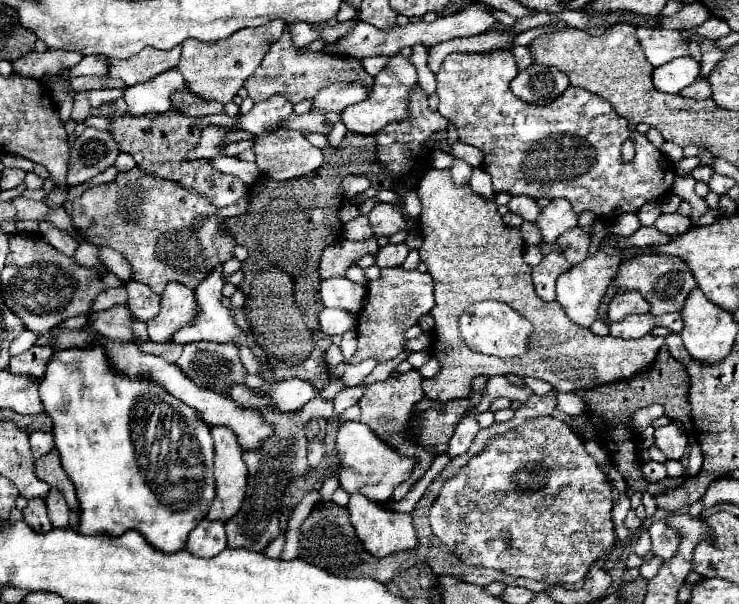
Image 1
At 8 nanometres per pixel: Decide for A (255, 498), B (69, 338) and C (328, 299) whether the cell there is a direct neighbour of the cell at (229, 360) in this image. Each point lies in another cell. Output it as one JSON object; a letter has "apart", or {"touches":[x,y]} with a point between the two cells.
{"A":{"touches":[233,384]},"B":{"touches":[199,382]},"C":"apart"}

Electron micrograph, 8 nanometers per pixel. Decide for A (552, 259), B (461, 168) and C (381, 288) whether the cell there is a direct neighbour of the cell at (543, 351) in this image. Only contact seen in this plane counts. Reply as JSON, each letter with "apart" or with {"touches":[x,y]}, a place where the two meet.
{"A":{"touches":[535,290]},"B":{"touches":[453,180]},"C":{"touches":[434,289]}}

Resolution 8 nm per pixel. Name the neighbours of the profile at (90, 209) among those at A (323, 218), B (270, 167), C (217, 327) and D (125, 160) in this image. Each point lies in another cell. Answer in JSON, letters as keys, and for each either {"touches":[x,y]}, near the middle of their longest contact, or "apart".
{"A":{"touches":[232,235]},"B":"apart","C":{"touches":[208,273]},"D":{"touches":[128,171]}}

